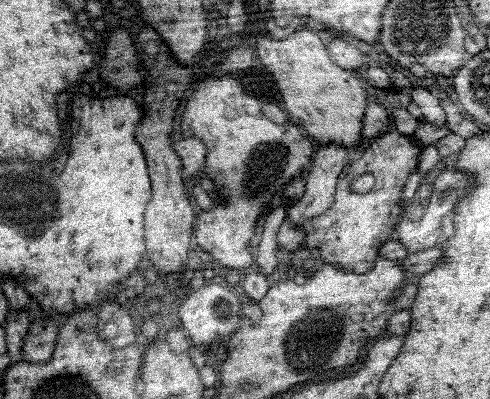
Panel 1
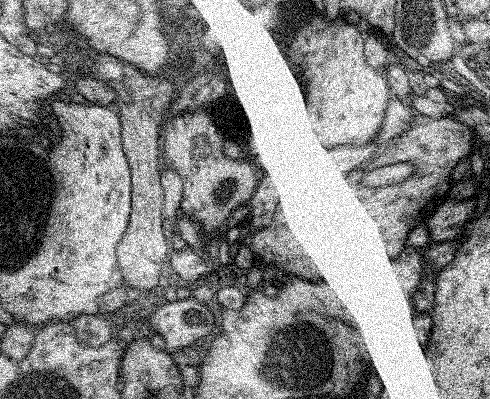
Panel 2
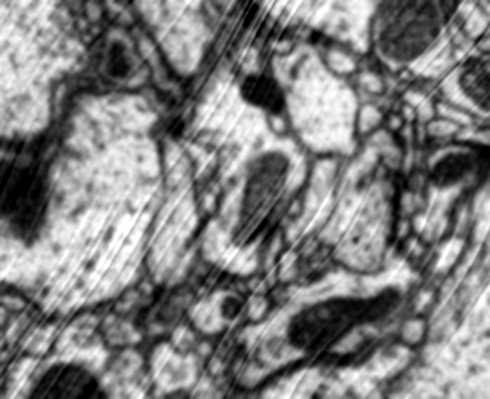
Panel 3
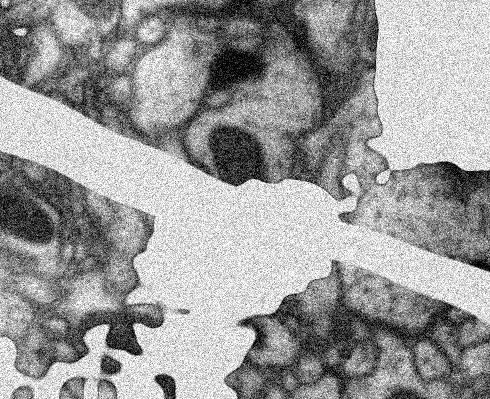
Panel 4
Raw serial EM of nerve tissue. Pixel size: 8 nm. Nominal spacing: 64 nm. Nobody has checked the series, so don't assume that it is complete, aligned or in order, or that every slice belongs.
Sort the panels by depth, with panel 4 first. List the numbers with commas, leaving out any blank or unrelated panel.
4, 3, 1, 2

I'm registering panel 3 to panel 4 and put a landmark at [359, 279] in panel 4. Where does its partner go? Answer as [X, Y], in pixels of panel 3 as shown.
[124, 258]

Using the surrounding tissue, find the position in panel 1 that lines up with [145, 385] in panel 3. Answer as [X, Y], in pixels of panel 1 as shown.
[140, 388]

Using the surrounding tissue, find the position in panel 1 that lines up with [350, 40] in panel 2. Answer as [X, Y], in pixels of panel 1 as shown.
[305, 41]

